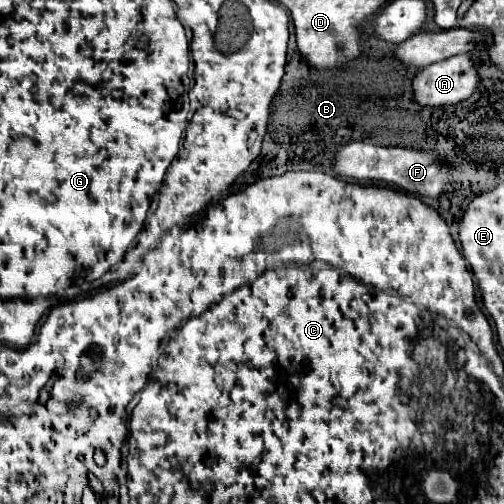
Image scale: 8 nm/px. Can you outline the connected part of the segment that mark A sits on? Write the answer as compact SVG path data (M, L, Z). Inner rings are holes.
M456 55L438 63L432 63L418 71L412 79L412 97L420 107L442 107L442 105L456 105L462 99L468 99L478 89L480 77L476 73L476 65L472 63L470 55Z

